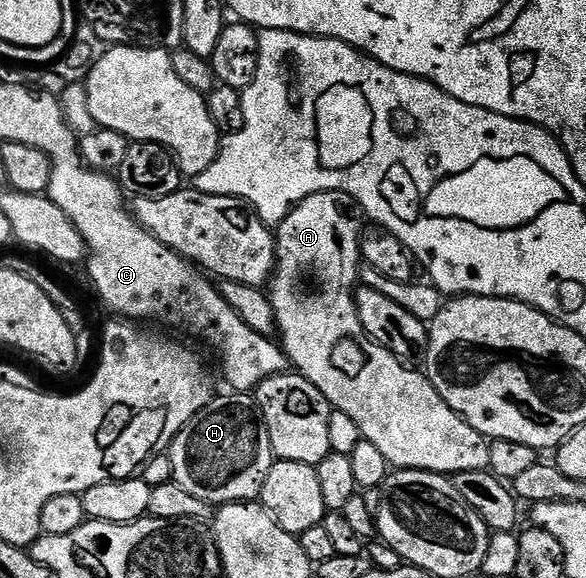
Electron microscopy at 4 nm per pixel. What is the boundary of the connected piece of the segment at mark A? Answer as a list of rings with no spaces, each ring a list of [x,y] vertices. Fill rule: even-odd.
[[[314,193],[306,197],[301,204],[294,206],[291,214],[279,222],[277,226],[277,232],[275,233],[275,272],[271,274],[269,296],[273,303],[275,318],[279,324],[278,336],[283,337],[281,348],[287,354],[288,362],[294,366],[302,377],[307,377],[309,383],[313,383],[317,387],[317,391],[321,391],[321,395],[325,395],[325,399],[331,405],[332,410],[349,415],[349,419],[353,419],[353,423],[357,423],[357,427],[363,432],[363,440],[373,443],[373,446],[381,451],[381,454],[387,460],[388,466],[394,467],[396,470],[423,469],[427,473],[441,473],[444,475],[486,470],[489,466],[488,438],[482,437],[476,429],[469,427],[469,423],[465,423],[463,417],[457,416],[449,407],[449,403],[445,403],[445,399],[441,399],[441,395],[437,395],[437,391],[422,372],[404,365],[389,351],[385,351],[385,347],[375,344],[371,340],[371,336],[364,331],[363,324],[359,321],[359,308],[355,305],[355,291],[360,284],[359,239],[361,228],[359,229],[357,222],[350,221],[343,214],[347,209],[346,204],[348,205],[348,202],[338,193]]]

